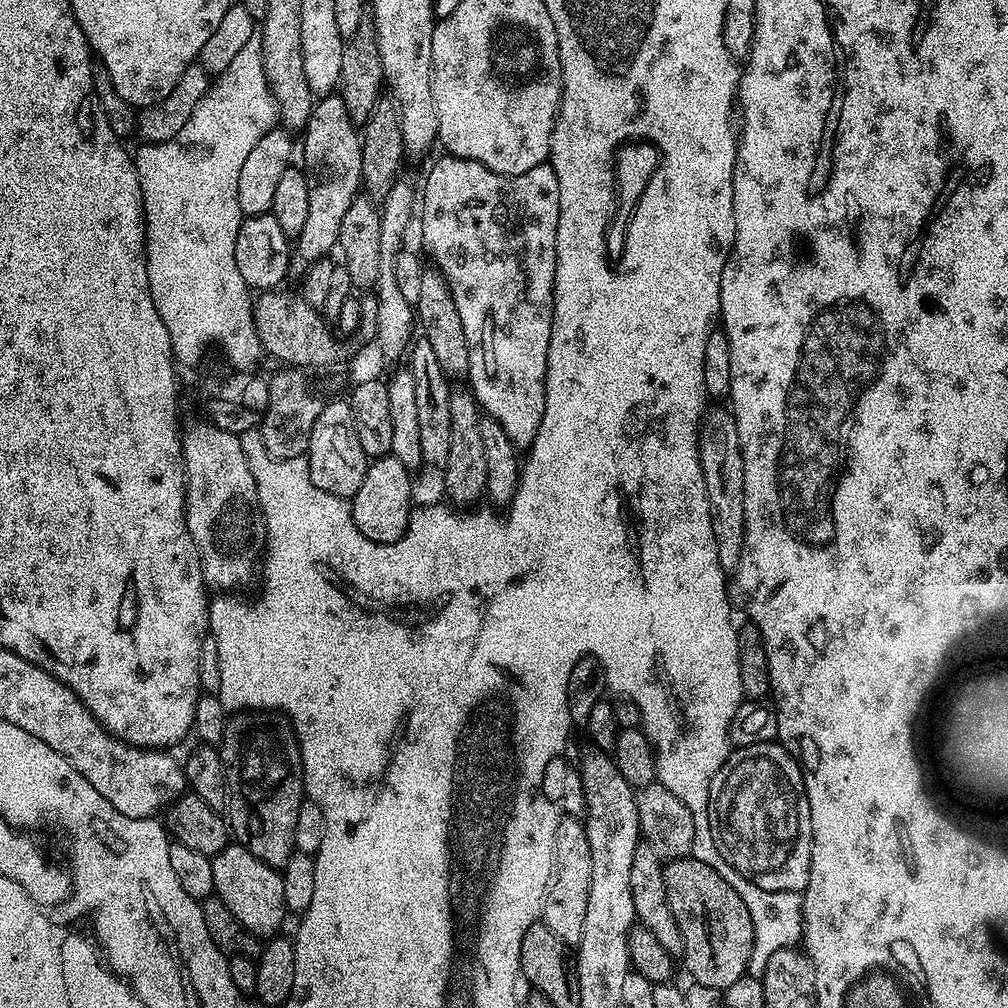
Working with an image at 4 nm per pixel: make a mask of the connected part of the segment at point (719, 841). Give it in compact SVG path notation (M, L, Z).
M779 742L766 744L751 744L745 748L736 748L728 752L728 761L718 770L718 774L710 782L710 798L712 803L708 810L712 835L716 837L716 849L722 854L722 858L738 874L742 874L755 886L762 886L762 890L790 891L803 893L804 887L808 884L808 871L812 861L812 823L810 822L810 802L804 789L804 773L800 771L799 763L789 752L785 745Z

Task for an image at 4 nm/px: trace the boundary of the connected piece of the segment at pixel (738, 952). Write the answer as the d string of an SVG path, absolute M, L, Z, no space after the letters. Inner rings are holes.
M691 855L684 856L681 860L667 861L664 864L664 881L668 905L678 922L678 930L682 930L682 964L688 967L691 979L702 986L721 990L734 986L738 978L746 975L754 946L754 922L750 922L750 910L746 910L746 902L738 898L738 890L734 890L734 886L730 886L730 882L726 882L718 870L706 866L706 862L698 862Z

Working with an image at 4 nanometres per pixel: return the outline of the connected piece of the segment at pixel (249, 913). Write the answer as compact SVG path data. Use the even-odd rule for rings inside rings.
M229 842L220 853L211 857L211 862L215 895L228 907L230 914L234 914L234 918L238 918L238 922L242 922L244 929L253 936L275 937L281 931L280 923L286 917L281 873L266 862L254 858L250 850L235 842Z

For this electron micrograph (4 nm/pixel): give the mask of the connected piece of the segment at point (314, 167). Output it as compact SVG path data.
M324 94L313 103L312 113L308 123L302 129L304 135L304 161L302 167L308 178L308 189L310 190L310 211L306 217L306 226L302 226L302 234L294 244L294 256L301 260L301 265L307 266L315 260L325 259L331 248L337 247L342 230L342 217L346 210L350 210L352 199L362 188L362 150L360 142L362 139L361 129L357 121L350 118L346 110L346 102L339 94Z

